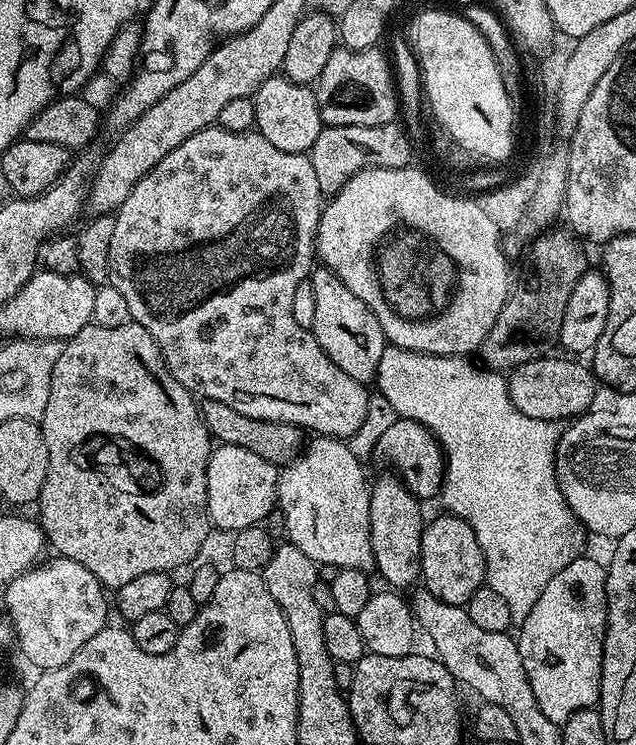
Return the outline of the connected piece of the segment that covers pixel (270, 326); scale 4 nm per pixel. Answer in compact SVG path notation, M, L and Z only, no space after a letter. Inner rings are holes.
M194 137L186 138L182 146L170 150L162 162L154 166L143 178L130 190L126 202L116 209L114 213L114 236L110 241L109 252L109 274L108 279L111 286L116 287L118 295L124 299L124 304L128 307L128 312L135 323L140 324L154 338L154 342L160 348L160 353L164 356L166 366L182 386L186 386L188 391L199 394L201 397L218 402L226 402L226 406L231 406L234 410L246 414L255 420L269 420L270 422L286 422L295 424L301 430L307 430L316 436L331 436L333 438L349 438L364 424L364 419L368 416L368 388L358 383L346 370L338 370L334 362L318 346L311 330L298 326L294 322L294 290L299 284L305 283L306 277L311 270L306 264L314 264L311 260L306 260L306 256L290 256L284 254L288 248L288 240L282 236L274 238L274 226L272 224L262 224L262 214L260 212L260 202L258 200L248 200L248 186L242 186L238 180L230 178L228 174L208 174L208 162L206 158L200 158L204 152L204 146L196 144ZM272 232L270 240L256 240L258 234Z

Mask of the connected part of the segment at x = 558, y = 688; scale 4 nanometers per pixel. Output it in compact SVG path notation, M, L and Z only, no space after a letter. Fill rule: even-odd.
M588 554L574 558L554 578L550 578L546 590L534 602L530 614L519 621L520 636L516 640L518 650L522 654L522 666L526 666L526 678L530 678L530 690L534 690L534 698L538 707L550 722L563 726L574 714L583 708L596 708L600 702L600 679L602 678L602 658L604 657L604 635L608 625L608 595L606 594L605 565L591 560Z

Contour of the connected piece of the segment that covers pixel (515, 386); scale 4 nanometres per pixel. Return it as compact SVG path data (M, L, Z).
M541 358L520 364L507 373L508 397L512 407L517 408L526 418L563 421L563 416L575 418L591 409L598 389L598 381L587 367L579 364L579 359L552 360Z

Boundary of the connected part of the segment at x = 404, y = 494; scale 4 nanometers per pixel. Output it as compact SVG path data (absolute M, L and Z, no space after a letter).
M399 475L380 476L370 487L370 542L374 550L374 568L385 580L385 585L404 590L407 584L415 585L420 576L420 543L426 516L420 513L421 501L412 495Z

